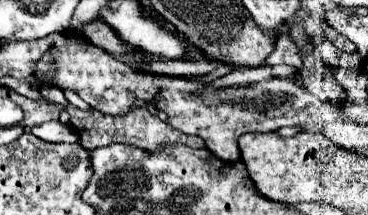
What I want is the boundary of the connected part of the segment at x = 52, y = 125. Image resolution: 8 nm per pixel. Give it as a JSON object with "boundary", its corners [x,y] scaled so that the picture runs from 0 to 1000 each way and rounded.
{"boundary":[[[160,563],[111,572],[111,581],[90,591],[84,619],[133,665],[209,665],[215,656],[215,628],[188,581],[171,581]]]}

